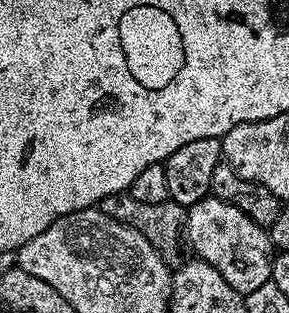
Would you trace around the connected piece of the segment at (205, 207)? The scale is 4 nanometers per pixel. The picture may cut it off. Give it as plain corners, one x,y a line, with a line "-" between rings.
207,197
193,203
186,213
184,239
197,258
212,265
212,269
244,297
271,282
272,248
267,228
256,225
252,217
240,213
240,209
228,205
228,201

